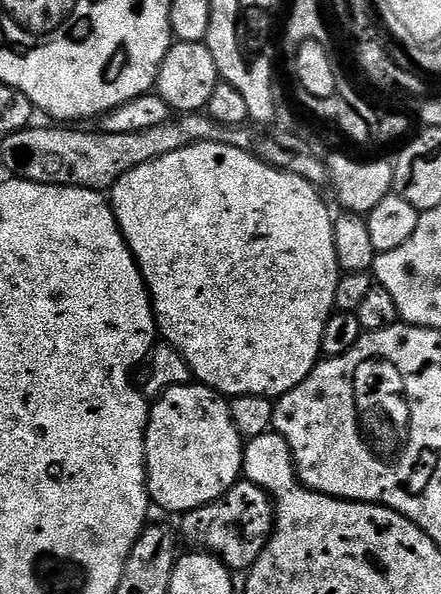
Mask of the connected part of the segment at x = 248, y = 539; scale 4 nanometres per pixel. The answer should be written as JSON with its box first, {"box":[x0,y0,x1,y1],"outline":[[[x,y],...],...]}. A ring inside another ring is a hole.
{"box":[181,481,274,573],"outline":[[[239,481],[230,488],[226,494],[221,495],[214,503],[207,507],[198,507],[194,511],[187,511],[181,516],[181,538],[187,539],[194,549],[205,549],[209,554],[216,556],[225,567],[234,573],[246,573],[253,567],[254,562],[260,557],[260,553],[266,547],[270,539],[270,533],[274,530],[274,504],[264,489],[260,489],[254,483]]]}

